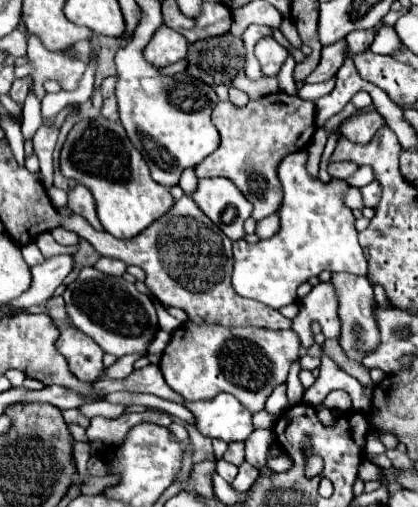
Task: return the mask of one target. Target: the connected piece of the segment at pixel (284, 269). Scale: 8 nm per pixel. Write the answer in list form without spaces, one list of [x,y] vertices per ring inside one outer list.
[[[306,151],[292,153],[282,159],[282,165],[278,167],[278,175],[284,187],[284,201],[280,207],[280,221],[282,229],[264,241],[258,241],[256,245],[242,241],[234,243],[234,273],[232,273],[232,287],[240,297],[260,301],[272,309],[280,309],[284,305],[296,303],[296,289],[300,283],[306,283],[310,277],[320,275],[322,271],[348,271],[354,275],[366,275],[366,257],[358,243],[358,233],[354,229],[354,215],[344,205],[342,193],[348,189],[344,181],[332,179],[330,183],[322,183],[320,179],[312,179],[306,171]]]

